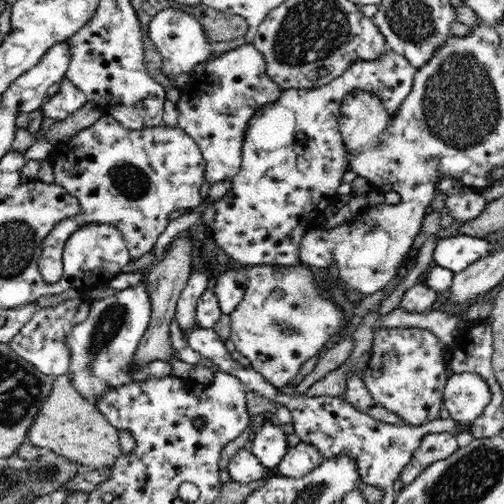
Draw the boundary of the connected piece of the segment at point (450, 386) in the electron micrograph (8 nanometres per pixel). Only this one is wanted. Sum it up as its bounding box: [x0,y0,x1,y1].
[444,373,492,427]

